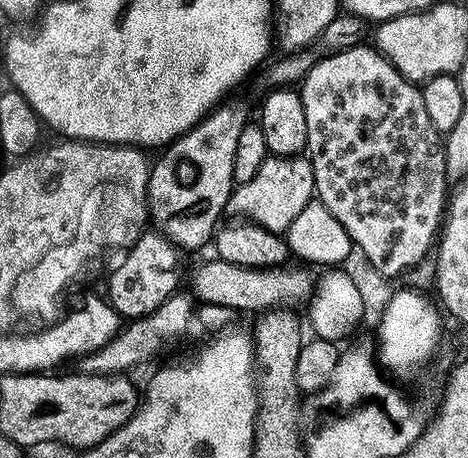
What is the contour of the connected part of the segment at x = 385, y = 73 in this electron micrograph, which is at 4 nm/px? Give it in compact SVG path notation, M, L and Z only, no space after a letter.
M357 45L355 47L346 47L343 49L333 50L328 53L325 59L317 58L313 62L311 69L304 74L304 78L298 87L300 96L302 97L302 109L306 109L306 141L308 146L306 148L306 157L312 163L312 168L314 169L314 181L316 182L316 195L318 196L319 202L326 205L326 209L330 209L330 213L334 213L334 217L338 217L338 221L342 221L342 225L346 229L346 233L350 233L353 244L365 255L366 258L372 262L372 267L380 275L400 275L403 273L411 272L413 267L417 267L422 262L425 262L429 258L428 250L433 250L434 244L438 239L438 232L442 227L442 220L446 215L446 196L450 191L450 180L446 172L444 171L444 148L442 146L441 136L434 129L434 125L430 121L430 116L426 114L426 101L424 100L424 92L421 90L417 84L411 83L406 77L402 77L402 73L398 73L398 69L393 65L388 58L381 55L379 51L376 50L375 46L372 45Z

